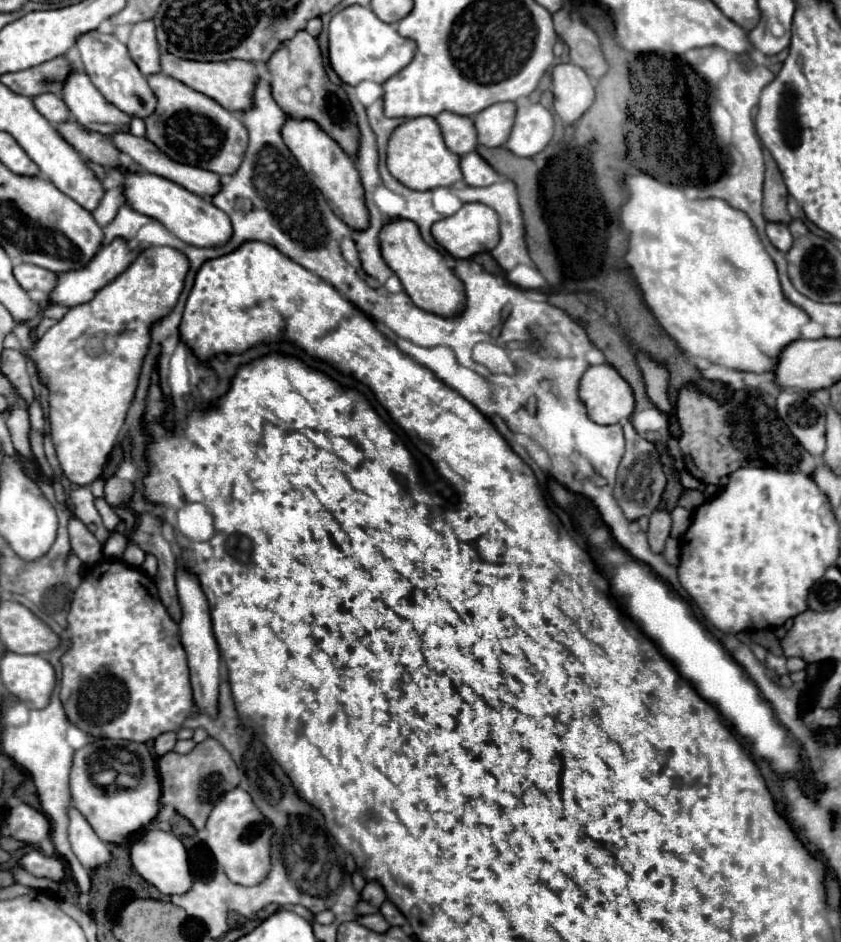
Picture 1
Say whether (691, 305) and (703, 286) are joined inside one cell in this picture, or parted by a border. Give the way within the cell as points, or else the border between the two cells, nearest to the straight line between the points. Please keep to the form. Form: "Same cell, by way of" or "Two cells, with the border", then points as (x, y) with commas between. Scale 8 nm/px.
Same cell, by way of (695, 301)

